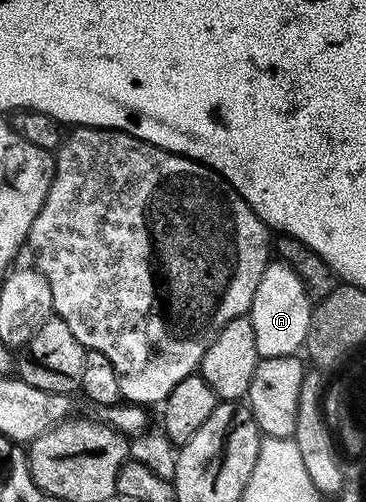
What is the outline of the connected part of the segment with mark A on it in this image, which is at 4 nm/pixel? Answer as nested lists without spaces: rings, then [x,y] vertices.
[[[285,263],[267,265],[264,275],[260,275],[260,283],[253,297],[250,298],[248,314],[252,331],[256,335],[259,358],[295,356],[306,344],[311,310],[312,298],[307,295],[296,271],[292,271]]]

